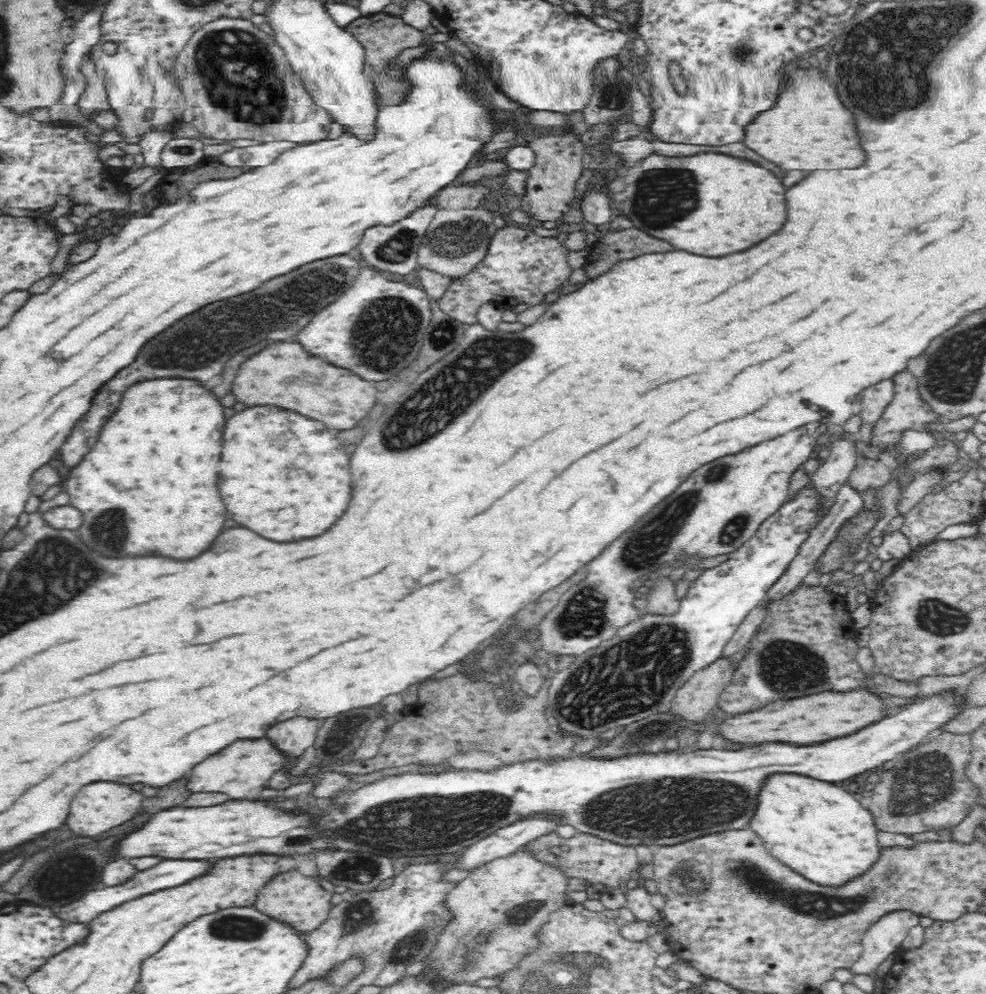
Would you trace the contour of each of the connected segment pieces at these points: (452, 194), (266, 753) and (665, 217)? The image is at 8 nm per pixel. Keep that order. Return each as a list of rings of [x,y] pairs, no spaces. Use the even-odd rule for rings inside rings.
[[[476,183],[462,185],[448,185],[441,188],[436,194],[438,209],[458,210],[458,208],[474,208],[474,198],[480,200],[490,194],[490,188]]]
[[[266,738],[240,740],[210,756],[208,760],[196,764],[196,768],[192,768],[188,776],[186,788],[190,792],[224,792],[236,800],[248,798],[254,796],[252,790],[265,786],[266,780],[275,774],[274,770],[281,770],[284,764],[285,758],[282,758],[282,754]]]
[[[650,152],[638,162],[638,166],[627,168],[622,179],[626,180],[626,192],[613,193],[613,204],[622,215],[632,220],[634,227],[670,242],[678,250],[696,252],[700,256],[716,258],[748,250],[778,232],[786,222],[786,188],[782,182],[770,170],[742,158],[726,154],[670,157]]]

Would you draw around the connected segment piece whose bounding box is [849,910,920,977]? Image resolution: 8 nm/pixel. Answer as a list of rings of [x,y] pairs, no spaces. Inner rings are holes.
[[[909,910],[894,911],[884,915],[864,933],[862,952],[850,966],[853,974],[875,976],[875,972],[888,959],[894,959],[910,927],[919,924],[919,915]]]

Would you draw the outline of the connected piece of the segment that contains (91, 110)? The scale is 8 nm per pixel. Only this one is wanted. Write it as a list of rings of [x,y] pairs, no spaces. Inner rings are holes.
[[[90,56],[84,62],[82,68],[83,76],[87,78],[87,90],[79,98],[80,107],[85,110],[85,115],[98,114],[98,112],[106,112],[111,109],[107,90],[104,86],[104,81],[95,72]],[[86,104],[90,104],[87,106]]]

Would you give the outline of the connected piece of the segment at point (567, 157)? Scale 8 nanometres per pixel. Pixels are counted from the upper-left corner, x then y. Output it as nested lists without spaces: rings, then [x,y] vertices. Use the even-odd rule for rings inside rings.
[[[566,134],[561,137],[544,136],[533,140],[526,144],[534,151],[534,166],[528,170],[525,193],[522,196],[520,214],[526,219],[534,218],[540,222],[547,220],[559,221],[560,218],[570,210],[570,206],[576,196],[576,182],[584,171],[582,165],[582,157],[580,152],[584,152],[584,148],[580,148],[580,140],[572,134]]]

